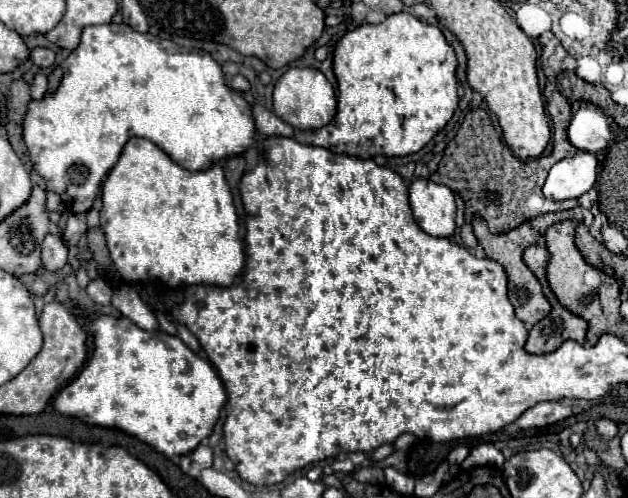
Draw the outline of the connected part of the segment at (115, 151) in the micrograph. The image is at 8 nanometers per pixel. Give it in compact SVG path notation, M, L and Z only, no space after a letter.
M106 23L86 27L80 45L64 59L62 79L56 91L36 101L30 99L26 119L22 121L22 135L30 159L38 175L46 181L46 189L54 191L72 213L86 213L102 187L104 177L120 157L122 147L130 137L144 137L158 145L174 163L190 171L208 169L214 161L230 155L240 155L254 145L254 119L250 103L230 89L224 81L220 65L208 53L192 53L176 47L152 33L138 33L126 23Z

